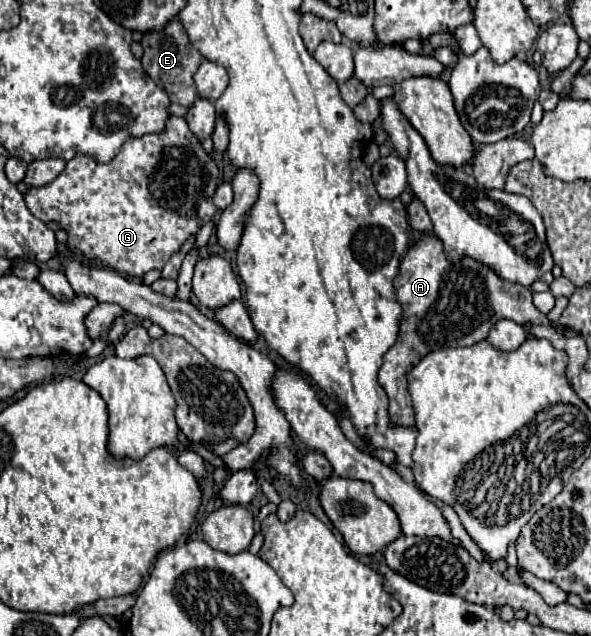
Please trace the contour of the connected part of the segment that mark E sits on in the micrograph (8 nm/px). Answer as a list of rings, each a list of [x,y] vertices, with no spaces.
[[[179,18],[171,20],[163,30],[143,34],[141,46],[143,46],[143,52],[145,52],[143,60],[141,60],[143,70],[151,76],[151,80],[157,86],[163,86],[163,90],[167,92],[171,102],[181,104],[181,106],[191,106],[197,100],[193,74],[201,64],[201,54],[197,50],[193,50],[191,42],[189,42],[189,36],[187,36],[183,24],[179,22]]]

